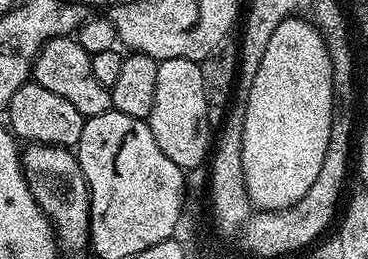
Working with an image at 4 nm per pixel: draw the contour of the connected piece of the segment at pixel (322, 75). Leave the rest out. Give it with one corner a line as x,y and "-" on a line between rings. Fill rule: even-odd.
302,17
286,18
269,36
265,56
253,76
249,96
245,104
245,120
241,132
241,164
247,189
247,199
259,212
278,212
289,208
313,188
321,164
325,164
325,152
329,148
331,121
335,115
335,81
333,66
329,60
327,45
314,22

